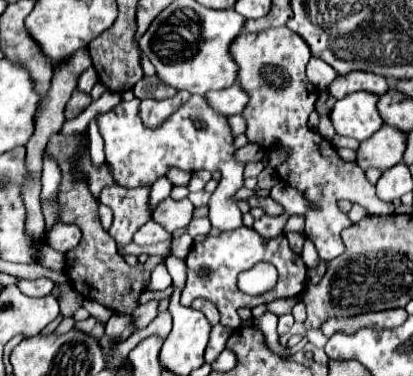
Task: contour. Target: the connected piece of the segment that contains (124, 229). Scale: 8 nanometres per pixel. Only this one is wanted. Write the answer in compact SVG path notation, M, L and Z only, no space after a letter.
M118 185L102 189L98 201L108 205L114 213L108 233L116 239L116 245L130 243L132 235L152 219L148 211L148 193L150 189L122 189Z

